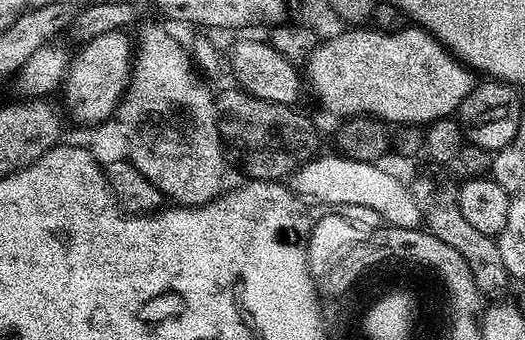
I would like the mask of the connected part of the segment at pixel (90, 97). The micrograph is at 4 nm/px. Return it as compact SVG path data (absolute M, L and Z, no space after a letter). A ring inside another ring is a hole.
M109 32L85 41L82 50L73 57L72 67L64 81L66 100L74 104L74 116L79 125L99 124L113 117L126 95L132 79L132 40L126 32Z

